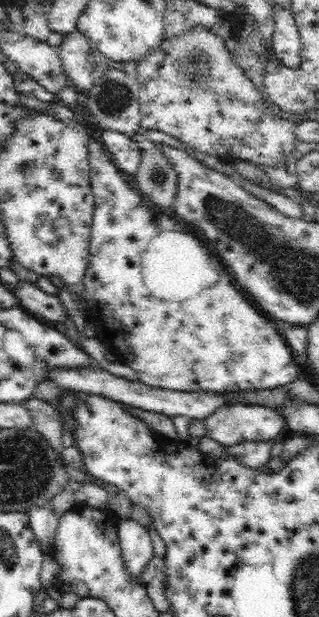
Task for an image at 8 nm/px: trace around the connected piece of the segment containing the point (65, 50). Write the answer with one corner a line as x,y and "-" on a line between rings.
77,30
64,34
58,50
70,85
76,90
87,92
108,68
120,68
128,76
136,77
137,61
118,63
109,60

